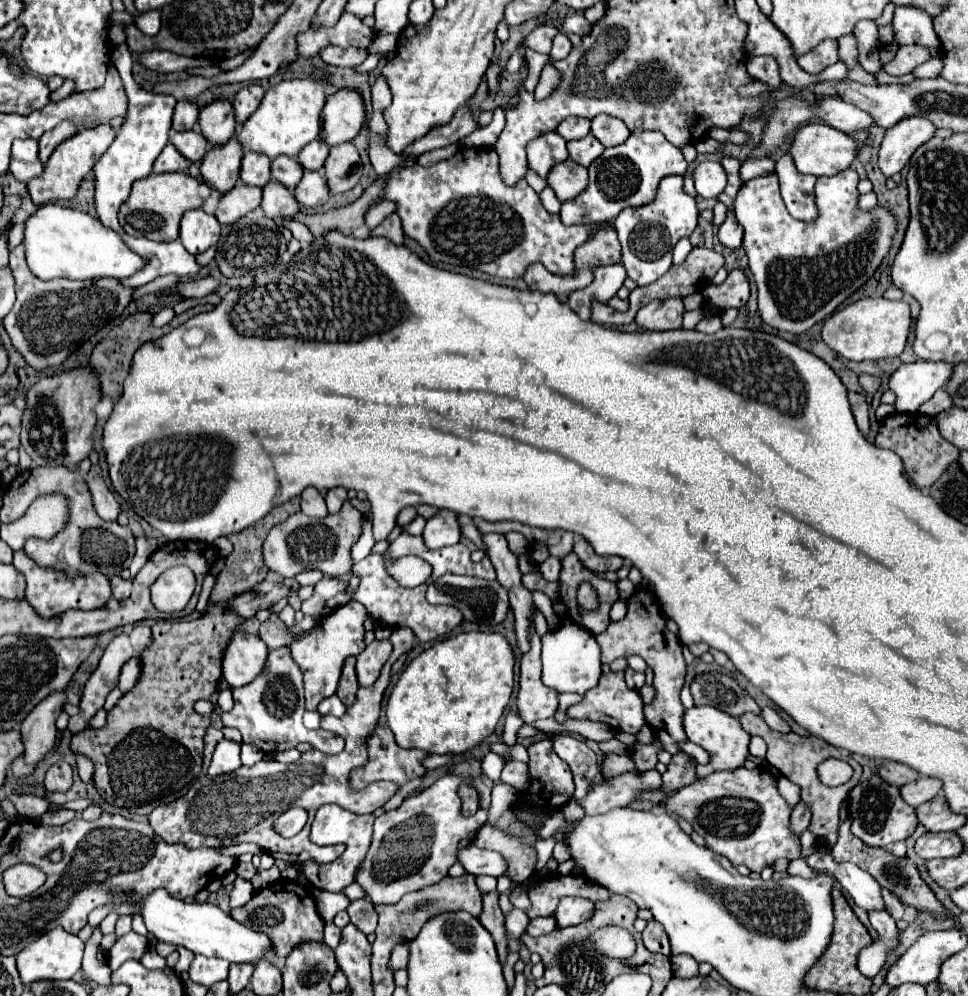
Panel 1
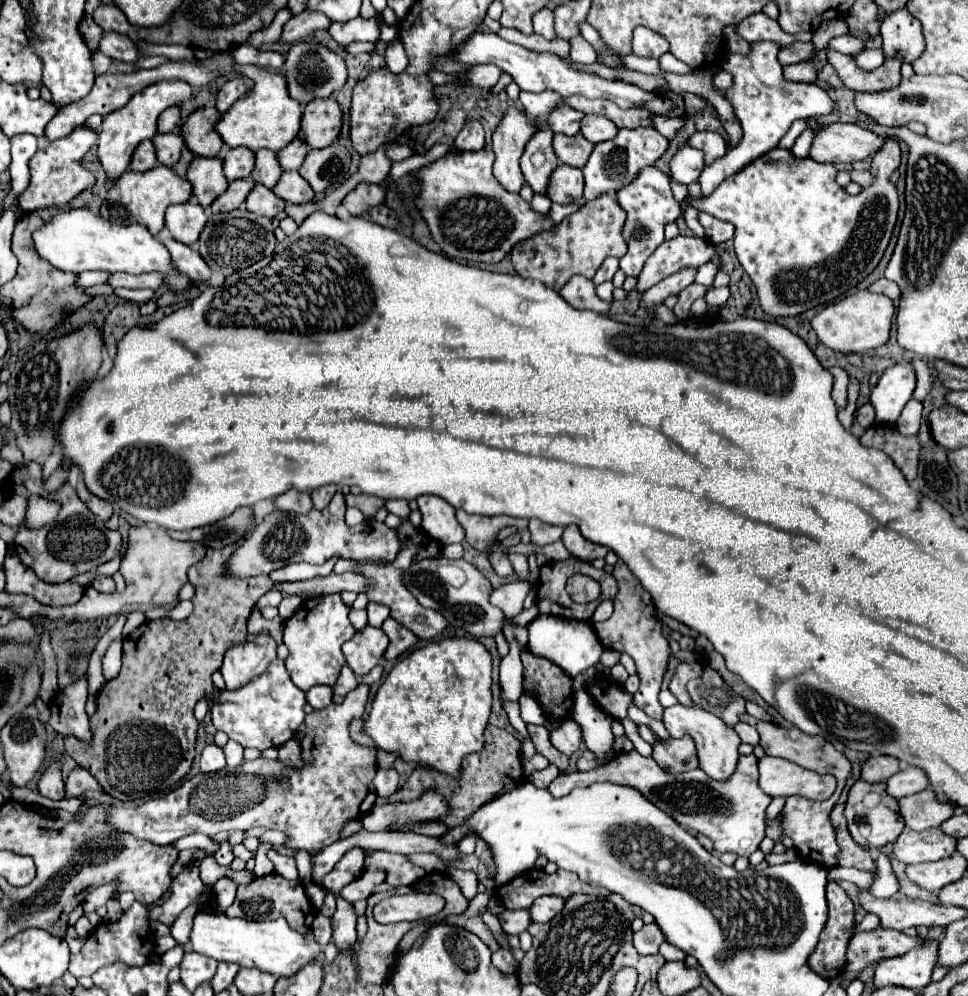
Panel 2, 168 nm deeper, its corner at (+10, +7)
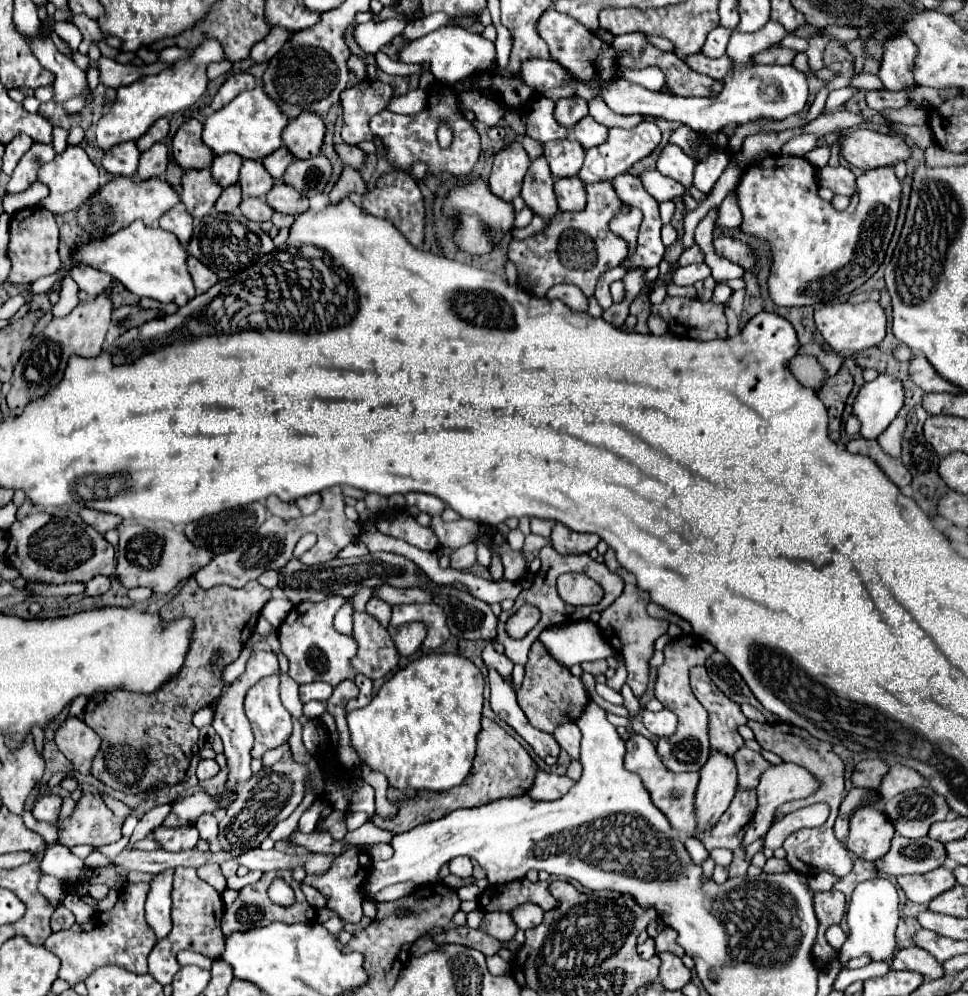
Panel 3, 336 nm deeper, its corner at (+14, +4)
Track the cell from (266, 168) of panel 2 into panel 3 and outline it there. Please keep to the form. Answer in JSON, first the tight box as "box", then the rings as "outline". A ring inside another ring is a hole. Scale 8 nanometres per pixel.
{"box":[240,159,274,197],"outline":[[[246,159],[240,169],[240,187],[244,197],[264,197],[274,185],[274,179],[262,165],[262,161]]]}

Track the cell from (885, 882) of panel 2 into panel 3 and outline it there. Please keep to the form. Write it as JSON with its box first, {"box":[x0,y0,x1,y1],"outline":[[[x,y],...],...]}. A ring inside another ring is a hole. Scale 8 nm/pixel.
{"box":[840,877,900,963],"outline":[[[874,877],[864,883],[860,883],[850,899],[846,921],[848,921],[848,939],[840,949],[840,959],[842,963],[848,963],[854,957],[860,957],[868,953],[872,961],[888,961],[894,951],[896,951],[896,931],[900,921],[899,917],[899,896],[896,887],[884,879],[884,877]]]}

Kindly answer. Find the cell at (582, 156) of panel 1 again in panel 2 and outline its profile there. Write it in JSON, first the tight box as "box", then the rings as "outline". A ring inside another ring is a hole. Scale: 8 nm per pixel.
{"box":[554,134,594,168],"outline":[[[554,134],[554,152],[562,164],[568,164],[574,168],[584,168],[592,148],[594,148],[594,144],[588,142],[582,134],[576,134],[576,136]]]}

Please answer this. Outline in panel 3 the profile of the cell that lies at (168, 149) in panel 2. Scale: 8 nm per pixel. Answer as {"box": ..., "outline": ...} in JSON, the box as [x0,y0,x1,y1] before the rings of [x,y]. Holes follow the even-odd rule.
{"box":[138,143,168,179],"outline":[[[164,143],[152,145],[148,151],[140,155],[138,165],[138,179],[150,179],[150,177],[164,177],[168,167],[168,147]]]}

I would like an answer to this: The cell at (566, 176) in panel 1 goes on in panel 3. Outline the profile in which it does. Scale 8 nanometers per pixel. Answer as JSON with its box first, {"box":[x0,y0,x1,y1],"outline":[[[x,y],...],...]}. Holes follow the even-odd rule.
{"box":[554,177,586,211],"outline":[[[564,177],[554,181],[554,193],[560,211],[580,211],[586,207],[584,183],[578,177]]]}

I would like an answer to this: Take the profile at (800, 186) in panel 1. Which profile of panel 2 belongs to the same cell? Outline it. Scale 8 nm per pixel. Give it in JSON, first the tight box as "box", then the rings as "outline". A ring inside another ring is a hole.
{"box":[792,128,814,156],"outline":[[[812,128],[804,130],[804,132],[796,138],[796,144],[794,144],[794,148],[792,148],[792,154],[794,154],[794,156],[808,156],[810,146],[812,146],[812,140],[814,140],[814,130],[812,130]]]}

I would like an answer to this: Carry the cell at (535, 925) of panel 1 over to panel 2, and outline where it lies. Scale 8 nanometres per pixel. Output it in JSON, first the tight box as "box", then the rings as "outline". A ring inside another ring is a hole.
{"box":[498,910,530,934],"outline":[[[502,910],[498,920],[506,934],[522,934],[530,924],[530,916],[526,910]]]}

